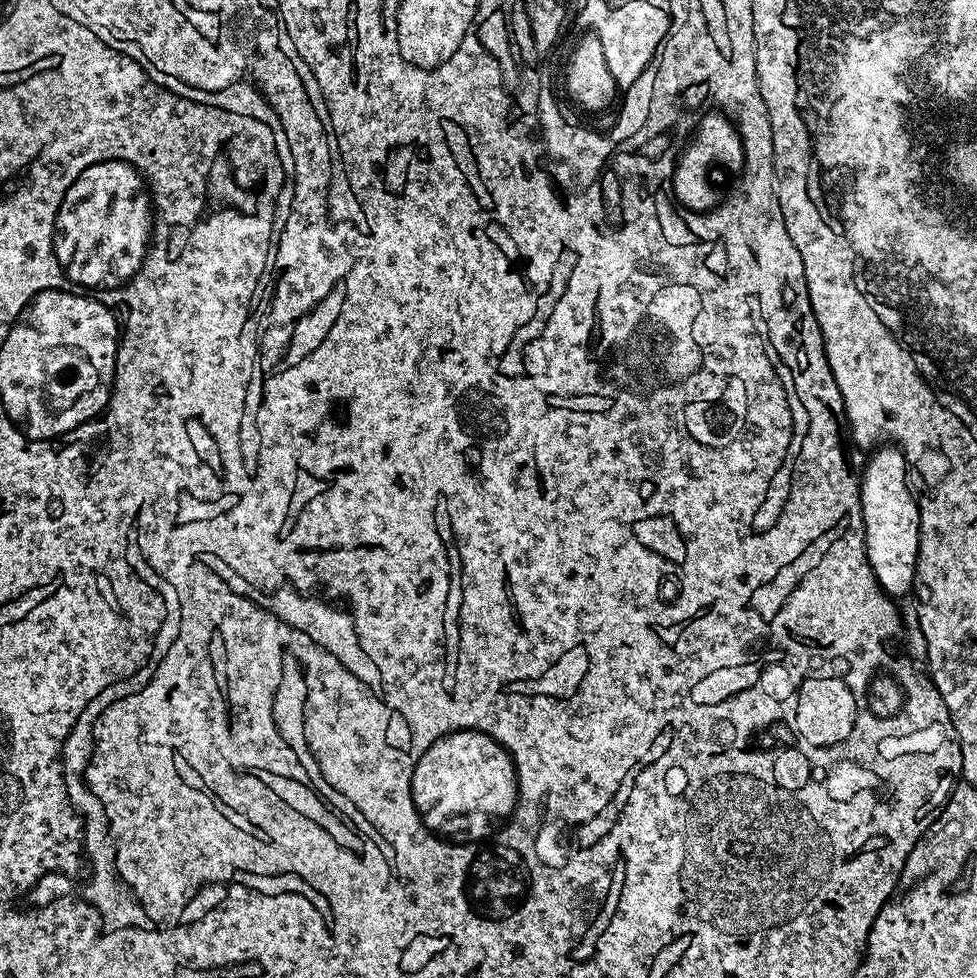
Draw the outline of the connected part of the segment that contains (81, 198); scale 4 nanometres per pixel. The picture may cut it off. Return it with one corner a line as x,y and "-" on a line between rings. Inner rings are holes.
124,160
98,162
94,166
82,170
82,174
72,183
70,190
66,190
64,198
65,201
60,205
60,210
56,214
56,233
52,236
52,251
56,253
56,264
58,265
59,271
61,268
68,275
70,283
81,284
84,287
81,289
84,290
92,290
88,288
113,288
113,290
116,290
121,286
127,285
133,274
142,266
144,255
148,253
150,247
154,227
154,200
150,195
150,189
144,177
141,176
140,171
133,164
127,164

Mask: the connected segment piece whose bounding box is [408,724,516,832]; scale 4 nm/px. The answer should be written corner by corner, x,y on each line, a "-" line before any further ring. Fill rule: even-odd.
468,724
468,728
448,728
448,732
440,732
436,740
428,740
428,748
416,756
412,772
408,772
408,800
412,800
416,824
420,824
424,832
464,825
466,810
470,810
470,786
476,774
486,778
486,774
494,774
494,769
506,766
506,760
516,760
516,752
506,746
490,750
488,728
476,728
476,724
-
482,754
486,754
486,760

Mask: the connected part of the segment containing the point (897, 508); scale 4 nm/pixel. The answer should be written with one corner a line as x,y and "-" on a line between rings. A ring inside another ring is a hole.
880,446
862,468
860,505
864,519
864,549
876,580
886,595
901,598
913,591
916,582
916,559
920,549
920,505
908,489
910,469
904,454
896,446

